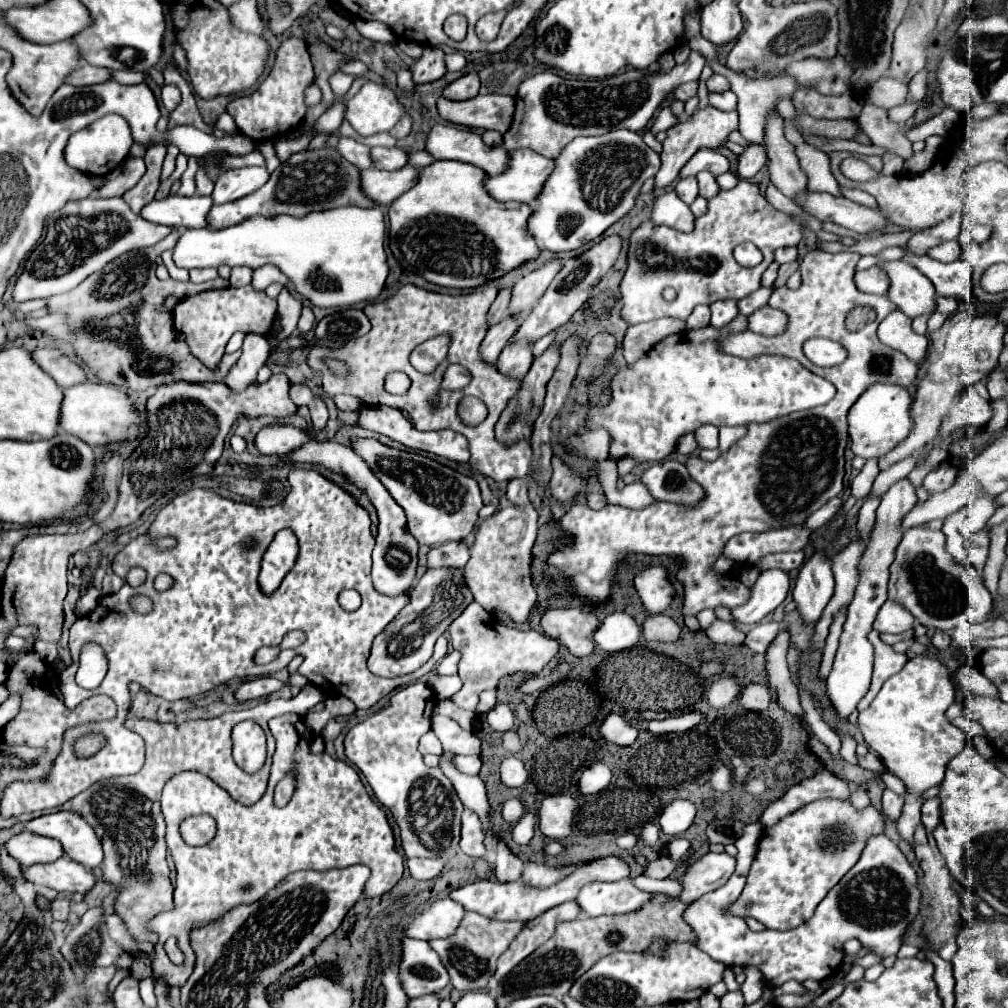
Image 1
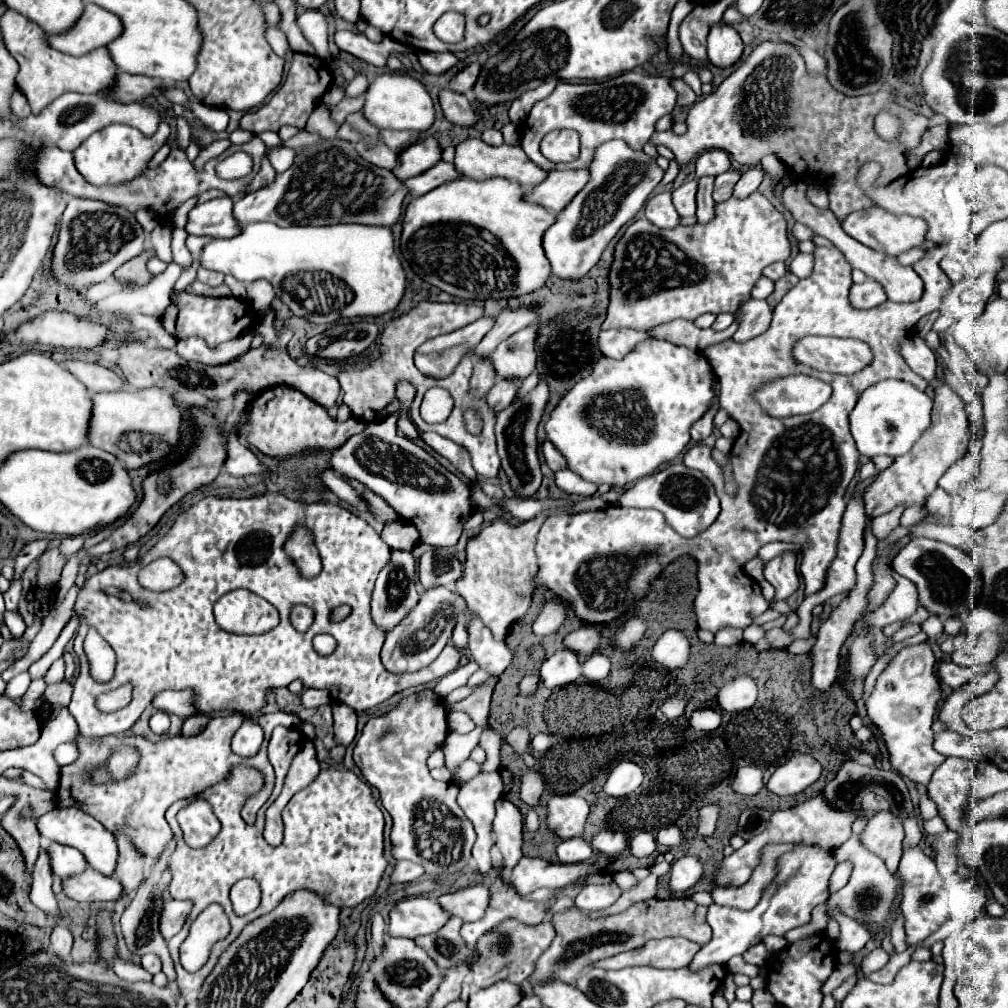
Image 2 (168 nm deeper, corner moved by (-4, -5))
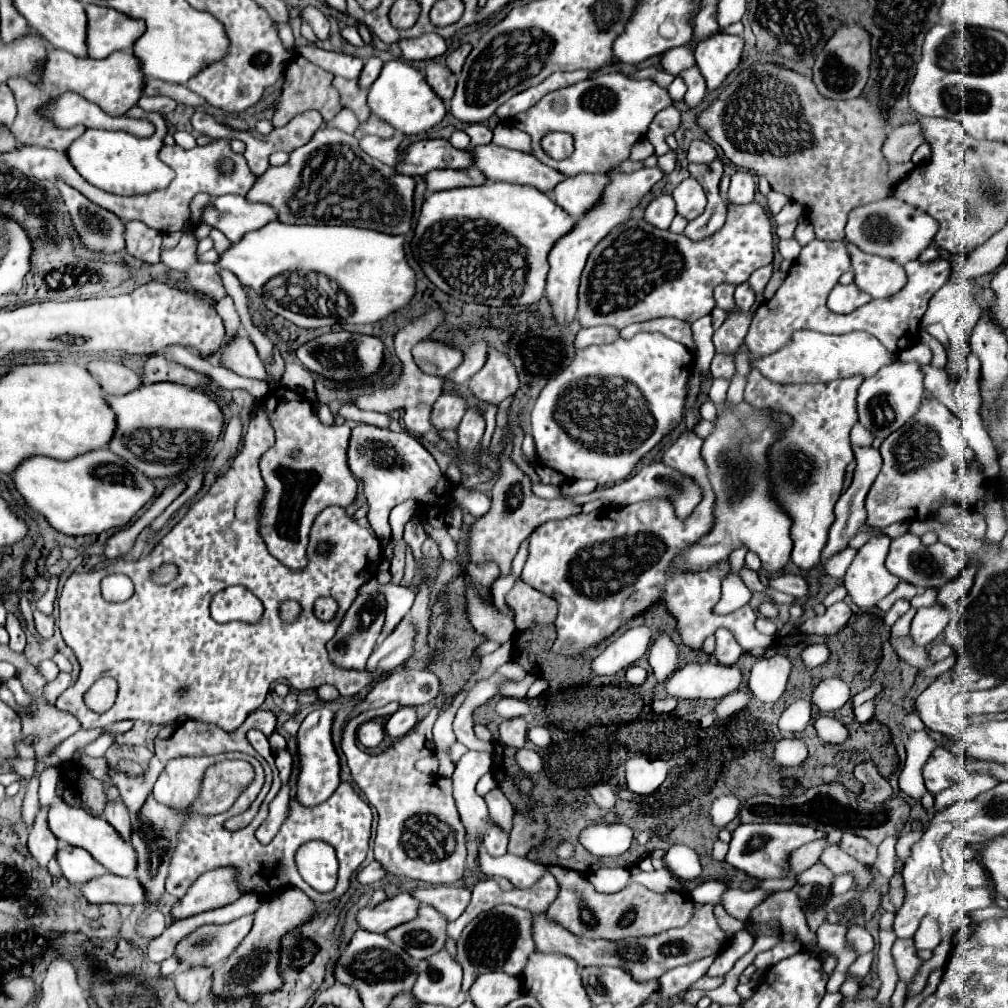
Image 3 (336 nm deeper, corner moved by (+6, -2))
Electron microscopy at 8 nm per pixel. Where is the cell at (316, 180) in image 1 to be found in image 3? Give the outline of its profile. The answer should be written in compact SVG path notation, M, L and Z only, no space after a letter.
M320 127L314 137L298 147L296 151L290 153L290 161L282 167L268 167L266 173L262 173L256 183L252 185L252 189L248 191L246 199L250 199L250 203L266 203L266 205L272 205L278 219L282 223L294 223L294 225L302 225L302 223L308 223L308 225L352 225L352 227L366 227L366 229L374 229L374 231L380 231L380 233L388 233L388 235L404 235L410 231L410 225L412 225L412 195L414 195L414 179L408 177L408 175L400 175L396 173L394 167L388 167L376 159L372 159L370 155L366 155L360 145L358 145L358 139L354 135L348 135L344 131L338 131L338 129L326 129L326 127Z

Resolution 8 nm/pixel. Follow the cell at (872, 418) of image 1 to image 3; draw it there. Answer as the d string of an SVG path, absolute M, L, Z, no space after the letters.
M890 363L882 367L876 375L868 377L858 389L858 423L872 433L872 437L886 439L898 431L920 407L922 403L922 371L918 363Z

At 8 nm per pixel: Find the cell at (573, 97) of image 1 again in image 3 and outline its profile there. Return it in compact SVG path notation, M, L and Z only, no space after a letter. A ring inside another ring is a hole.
M614 71L614 73L598 73L598 75L594 75L594 77L586 79L586 81L580 81L580 83L568 85L568 87L550 91L536 105L532 105L528 111L524 111L522 115L516 115L512 123L514 123L514 127L526 131L532 137L532 155L538 161L542 161L544 165L554 167L556 171L562 171L562 175L570 177L570 175L576 175L576 173L582 173L582 171L584 173L606 173L608 169L620 165L622 161L626 161L630 157L632 145L646 135L648 125L654 119L654 115L658 111L662 111L664 107L670 107L670 105L672 105L672 99L670 99L668 91L658 87L658 83L654 83L650 79L638 81L638 79L632 79L630 75ZM548 131L566 131L566 133L570 133L574 137L574 147L576 149L568 159L556 161L556 159L550 159L542 151L540 139Z

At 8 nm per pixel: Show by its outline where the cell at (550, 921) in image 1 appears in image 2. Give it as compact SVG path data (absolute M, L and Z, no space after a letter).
M506 918L504 922L500 922L498 926L482 934L480 940L476 942L478 960L472 966L474 986L488 988L498 980L510 980L514 984L524 984L528 976L532 976L532 972L536 970L536 960L550 946L552 938L554 938L554 930L552 930L552 922L548 920L538 926L528 926L514 918Z

